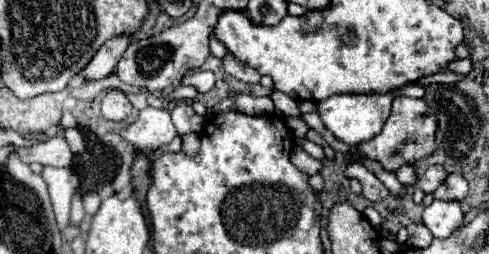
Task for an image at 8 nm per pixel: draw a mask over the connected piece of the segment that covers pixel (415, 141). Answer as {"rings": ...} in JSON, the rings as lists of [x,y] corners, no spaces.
{"rings":[[[398,96],[394,98],[392,104],[392,112],[390,118],[386,120],[382,132],[368,140],[362,142],[360,146],[356,146],[356,150],[352,152],[352,156],[368,156],[378,160],[388,172],[394,172],[396,168],[400,168],[402,164],[412,164],[428,154],[434,152],[436,144],[434,144],[434,134],[436,134],[436,116],[434,112],[426,106],[424,100],[418,98],[406,98],[406,96]]]}

